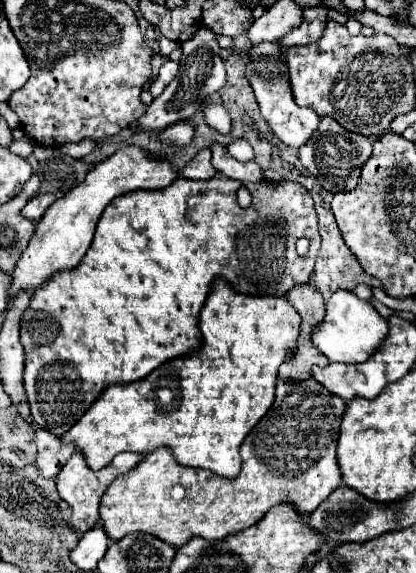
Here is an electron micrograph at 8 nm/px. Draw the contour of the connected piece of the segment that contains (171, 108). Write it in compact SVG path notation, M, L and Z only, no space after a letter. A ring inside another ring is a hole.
M199 26L199 30L193 34L193 38L189 38L187 42L181 42L181 50L183 50L183 56L179 60L177 76L165 86L161 96L153 98L153 102L149 104L143 118L139 118L139 122L133 124L135 128L163 130L163 128L167 128L175 122L187 120L189 116L193 116L201 108L205 98L213 96L217 90L221 90L225 86L227 72L225 72L225 64L219 56L221 46L219 46L213 30L209 30L205 26Z

